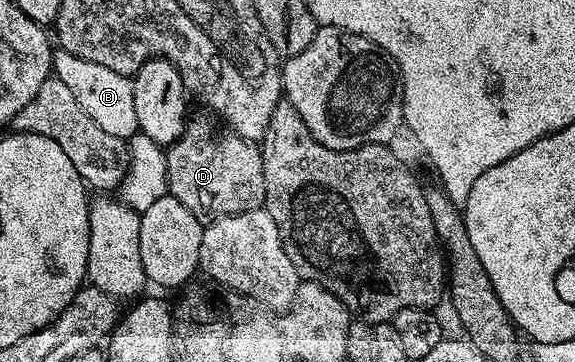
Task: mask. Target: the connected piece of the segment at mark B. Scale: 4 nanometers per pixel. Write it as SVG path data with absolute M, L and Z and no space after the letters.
M60 47L52 52L52 72L69 88L83 111L109 135L128 141L139 131L136 109L133 106L133 81L130 76L116 73L93 61L85 61Z

